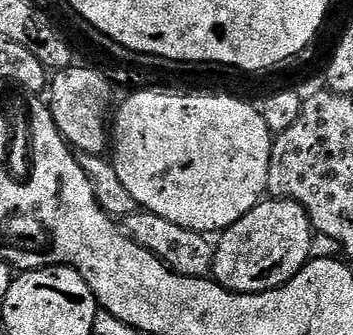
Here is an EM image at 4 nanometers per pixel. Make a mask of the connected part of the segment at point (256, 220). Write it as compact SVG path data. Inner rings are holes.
M265 198L237 224L224 229L218 240L214 279L233 292L269 292L280 288L313 259L312 236L312 219L301 204L283 198Z

